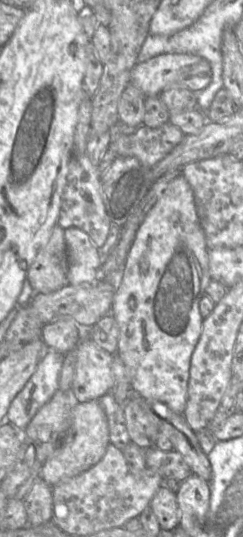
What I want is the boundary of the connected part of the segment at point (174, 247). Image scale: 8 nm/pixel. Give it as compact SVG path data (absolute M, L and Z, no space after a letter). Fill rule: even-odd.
M178 174L169 182L137 230L110 312L119 329L116 354L126 367L133 393L145 400L163 402L181 415L187 403L191 357L203 327L199 304L211 280L208 252L192 188L186 178Z

